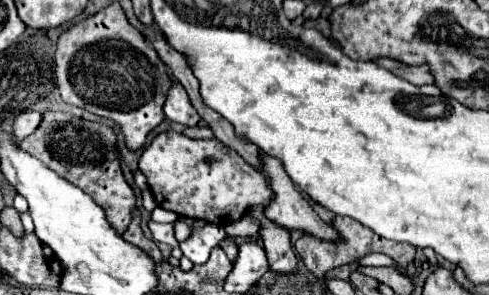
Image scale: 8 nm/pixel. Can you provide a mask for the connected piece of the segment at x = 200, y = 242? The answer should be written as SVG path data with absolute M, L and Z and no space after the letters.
M206 223L202 229L194 229L192 237L184 243L180 243L180 249L184 257L188 257L194 265L202 265L210 257L210 249L218 245L226 237L224 229L220 225Z

